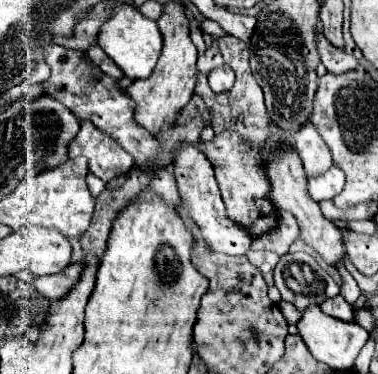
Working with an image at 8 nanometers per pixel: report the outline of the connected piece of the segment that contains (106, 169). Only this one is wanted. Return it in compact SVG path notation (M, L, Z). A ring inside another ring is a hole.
M81 120L81 132L69 144L69 158L85 156L89 170L97 178L109 182L115 174L127 172L133 166L133 156L125 152L111 136L93 128L93 124Z

